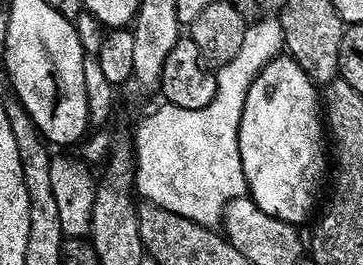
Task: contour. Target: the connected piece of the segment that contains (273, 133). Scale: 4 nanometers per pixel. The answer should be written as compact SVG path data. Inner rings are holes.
M280 54L262 68L255 81L249 86L245 106L241 114L241 122L239 123L239 149L241 150L241 166L245 170L245 178L247 179L247 192L254 200L255 205L261 210L265 210L265 214L296 226L302 225L302 220L310 214L311 207L315 204L315 191L319 188L319 179L323 176L323 136L325 140L325 128L322 123L319 125L319 118L321 122L321 100L318 95L315 97L315 91L317 91L316 85L311 77L307 75L307 71L297 61L292 60L290 55Z

